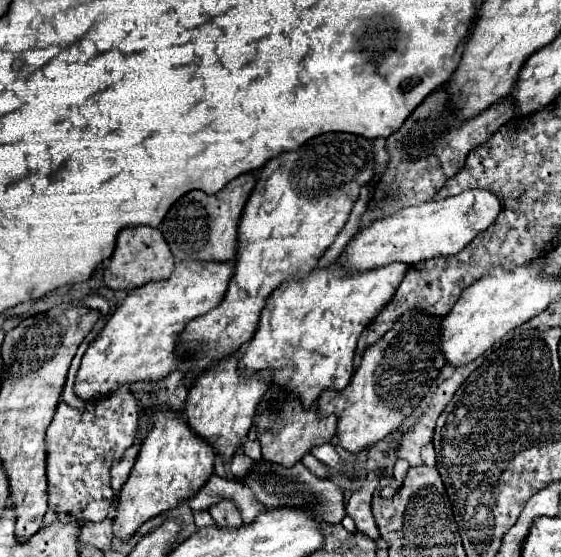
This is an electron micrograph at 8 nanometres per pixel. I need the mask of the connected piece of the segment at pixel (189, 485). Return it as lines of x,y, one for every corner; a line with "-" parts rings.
150,398
150,404
152,406
142,408
142,414
152,420
152,426
142,438
134,468
118,494
120,506
114,518
114,534
122,540
128,540
148,518
174,508
176,502
188,500
212,476
214,468
216,452
208,442
192,432
192,428
184,420
184,414
172,410
170,406
156,408
154,398

